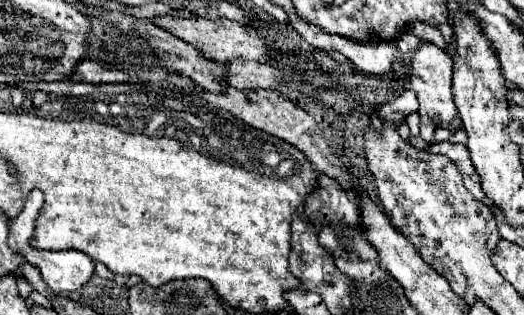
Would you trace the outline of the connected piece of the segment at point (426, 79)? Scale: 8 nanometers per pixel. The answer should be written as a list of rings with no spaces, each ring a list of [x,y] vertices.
[[[422,42],[418,46],[418,50],[412,56],[412,72],[410,72],[410,84],[418,94],[418,102],[420,102],[420,134],[426,142],[432,140],[432,134],[436,130],[436,124],[432,124],[432,116],[440,116],[442,124],[450,124],[456,118],[456,106],[454,106],[454,98],[452,98],[452,58],[438,48],[432,42]]]

